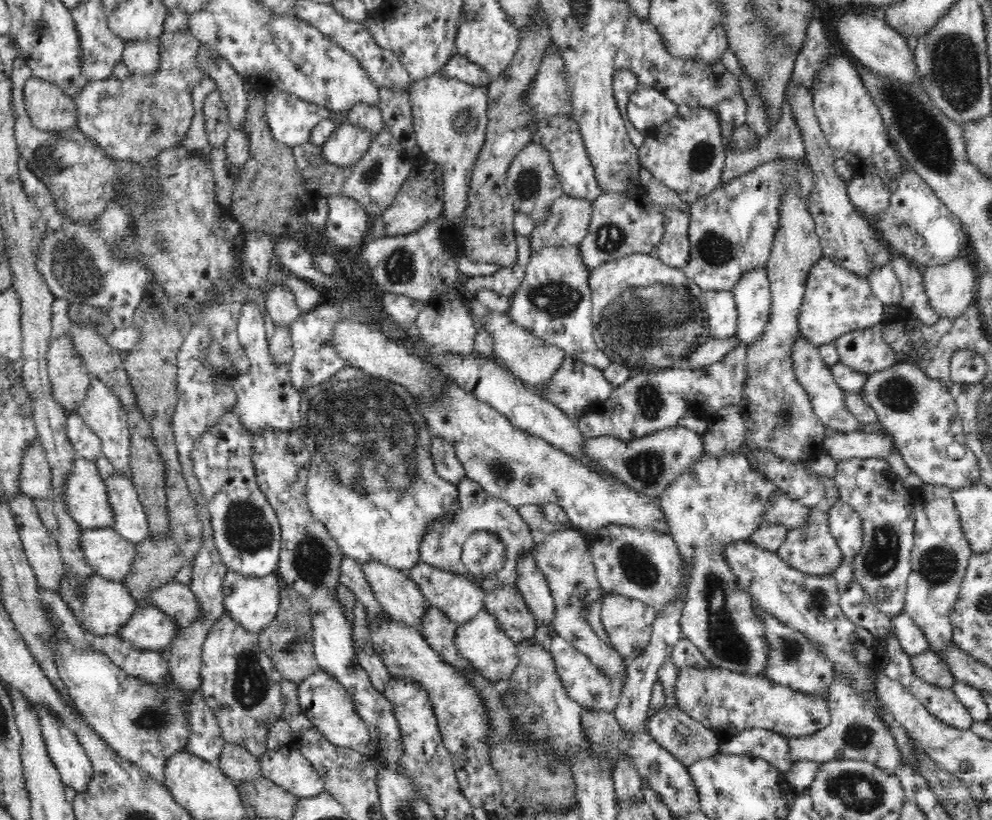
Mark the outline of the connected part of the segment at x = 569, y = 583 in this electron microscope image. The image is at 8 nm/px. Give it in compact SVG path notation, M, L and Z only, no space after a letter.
M566 529L556 531L545 536L542 543L534 545L533 557L535 563L548 583L555 604L555 619L553 628L555 633L564 640L572 643L572 646L584 653L592 664L596 665L602 673L612 677L625 680L627 677L627 663L620 653L606 645L602 639L596 636L595 631L586 621L586 608L602 599L603 588L597 579L593 558L585 535L581 530Z

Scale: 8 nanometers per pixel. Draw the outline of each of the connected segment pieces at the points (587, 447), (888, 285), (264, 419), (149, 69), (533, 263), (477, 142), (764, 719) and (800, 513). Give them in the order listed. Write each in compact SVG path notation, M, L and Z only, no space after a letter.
M679 425L664 428L630 442L612 436L602 436L584 438L582 445L588 459L610 471L612 476L634 489L638 495L652 498L661 498L680 474L684 474L692 464L702 458L704 451L703 436Z
M890 262L881 267L874 267L869 272L867 279L874 294L884 303L884 306L899 304L902 298L902 289Z
M244 301L242 305L241 315L239 316L239 323L237 324L238 340L246 356L250 361L250 371L247 374L242 374L234 380L234 393L236 393L236 403L232 408L238 408L238 419L244 425L244 429L248 433L258 433L265 429L274 428L278 431L291 431L300 433L301 428L301 394L294 390L290 379L290 366L288 365L274 365L272 357L270 357L269 340L266 338L265 318L262 312L256 307L256 303L252 301Z
M160 38L128 42L124 46L123 62L130 74L154 74L160 68Z
M579 245L572 246L548 246L538 252L532 253L526 264L526 276L520 284L520 288L512 295L508 315L514 324L525 327L536 338L559 347L567 356L574 360L598 368L600 371L607 368L611 361L606 353L599 348L599 342L593 337L594 327L592 320L591 288L589 287L588 270L582 262Z
M440 72L415 81L409 90L417 150L442 169L443 218L456 222L467 205L475 160L482 150L487 129L488 87L446 78Z
M717 667L714 670L681 668L675 680L675 698L682 711L713 730L720 740L748 729L766 729L782 736L800 738L826 728L831 719L826 698L796 692L766 676L738 674Z
M778 490L766 505L764 521L775 525L782 525L787 530L800 528L806 524L810 516L810 507L804 506Z

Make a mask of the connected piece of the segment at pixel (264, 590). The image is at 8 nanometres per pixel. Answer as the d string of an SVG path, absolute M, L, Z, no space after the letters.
M228 570L222 585L225 609L229 612L231 619L242 626L242 629L259 634L277 616L282 585L282 580L276 573L252 577Z

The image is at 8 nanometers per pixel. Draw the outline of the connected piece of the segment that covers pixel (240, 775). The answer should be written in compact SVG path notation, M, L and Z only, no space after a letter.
M226 742L218 767L234 784L250 782L261 776L260 761L241 744Z

